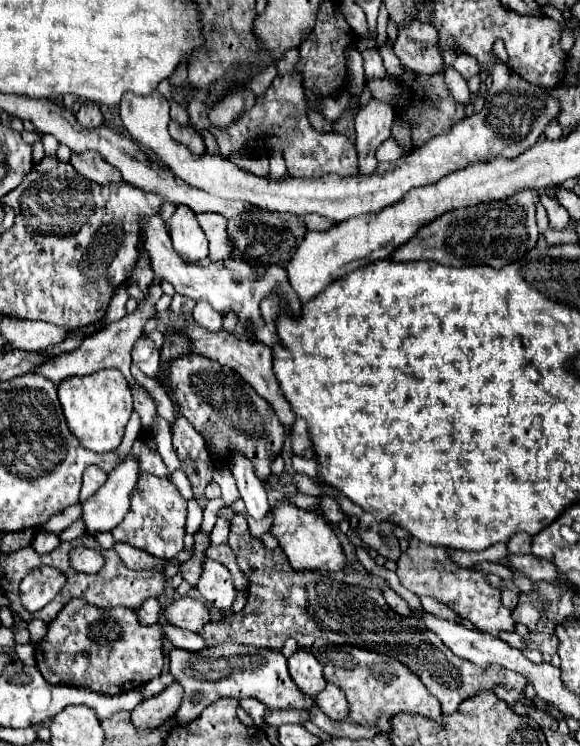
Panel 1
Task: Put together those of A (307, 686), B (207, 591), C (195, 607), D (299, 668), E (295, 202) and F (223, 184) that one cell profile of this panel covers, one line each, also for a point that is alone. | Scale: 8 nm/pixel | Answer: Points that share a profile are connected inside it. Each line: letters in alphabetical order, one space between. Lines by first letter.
A D
B
C
E F

